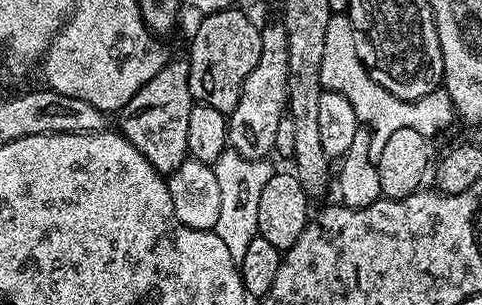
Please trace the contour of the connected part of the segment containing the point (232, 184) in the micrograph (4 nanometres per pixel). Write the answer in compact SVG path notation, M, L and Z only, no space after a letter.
M231 149L224 150L213 165L221 189L221 214L213 232L216 232L222 243L230 250L230 257L237 265L245 258L247 244L257 236L258 232L258 200L262 189L273 174L267 160L247 161Z

